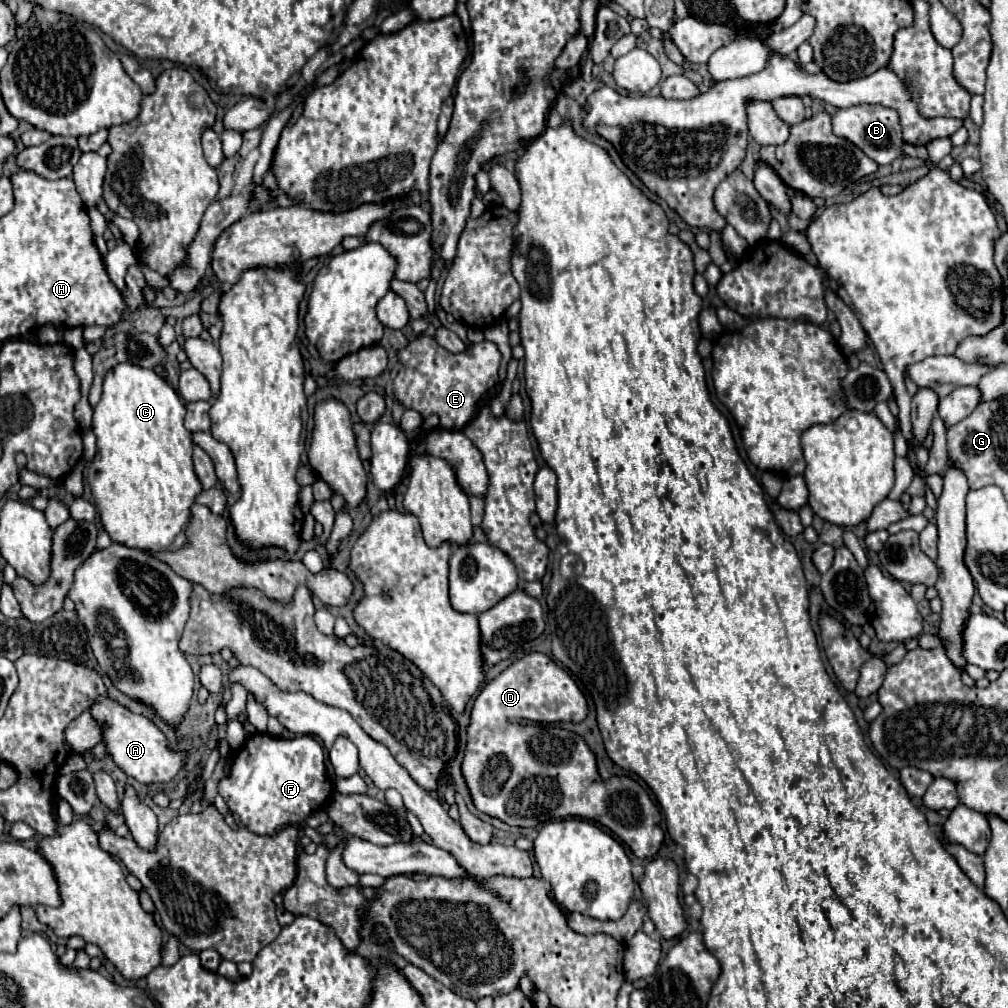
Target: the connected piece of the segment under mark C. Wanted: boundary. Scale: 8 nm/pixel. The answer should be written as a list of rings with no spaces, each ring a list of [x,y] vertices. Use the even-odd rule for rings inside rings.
[[[116,364],[104,376],[102,398],[94,408],[92,430],[98,440],[98,452],[88,466],[88,484],[96,502],[100,522],[112,542],[138,550],[178,550],[186,542],[186,526],[190,522],[190,506],[202,492],[202,484],[194,476],[192,466],[192,434],[184,428],[184,406],[176,392],[148,368],[134,364]]]

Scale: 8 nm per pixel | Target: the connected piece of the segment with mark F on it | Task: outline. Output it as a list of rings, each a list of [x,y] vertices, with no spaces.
[[[250,734],[240,746],[228,776],[224,776],[218,784],[218,794],[228,804],[230,812],[240,818],[244,828],[258,836],[272,836],[282,826],[302,824],[308,814],[318,812],[326,806],[330,796],[334,794],[334,784],[326,776],[324,768],[324,752],[322,746],[312,736],[296,736],[296,738],[276,738],[272,734]]]

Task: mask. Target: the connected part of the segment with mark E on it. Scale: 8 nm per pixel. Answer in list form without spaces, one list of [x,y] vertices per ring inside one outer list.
[[[420,334],[406,348],[396,352],[402,364],[392,382],[394,398],[408,410],[416,410],[422,418],[438,414],[440,426],[448,430],[462,430],[478,412],[488,392],[498,384],[498,370],[502,354],[494,342],[480,342],[466,352],[452,354],[436,344],[432,336]]]

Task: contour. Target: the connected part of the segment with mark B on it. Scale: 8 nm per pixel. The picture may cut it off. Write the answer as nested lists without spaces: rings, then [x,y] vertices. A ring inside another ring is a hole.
[[[858,104],[846,110],[838,110],[832,116],[832,128],[836,136],[842,136],[850,140],[854,146],[864,150],[868,158],[872,158],[876,164],[892,164],[896,158],[902,156],[902,128],[898,122],[898,114],[890,108],[872,106],[872,104]]]

